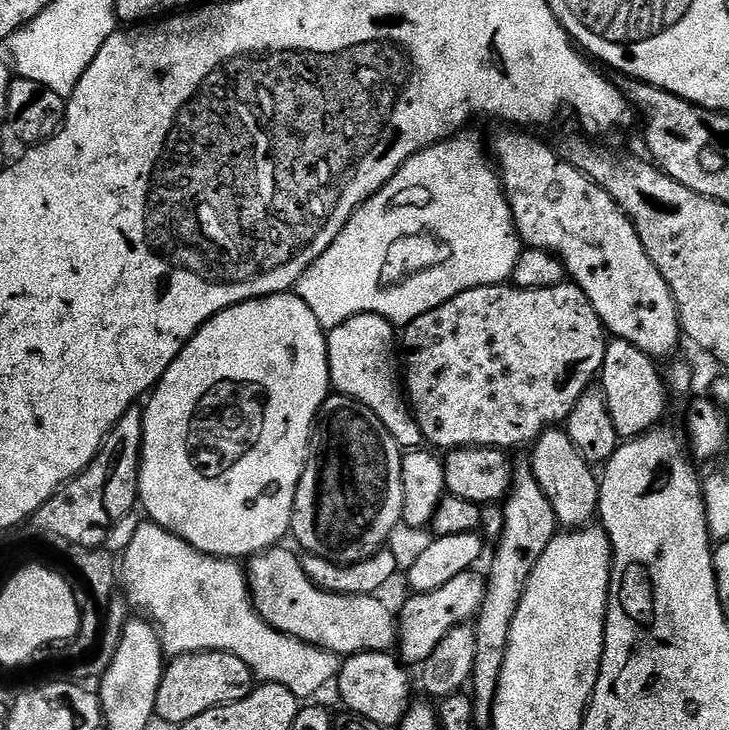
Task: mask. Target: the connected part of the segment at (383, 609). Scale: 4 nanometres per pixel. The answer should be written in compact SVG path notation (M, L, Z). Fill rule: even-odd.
M277 546L261 552L259 556L251 557L247 565L248 591L252 594L252 604L256 613L272 628L285 632L287 636L298 638L307 644L334 652L341 658L353 656L355 652L387 652L395 649L398 644L398 620L386 605L375 596L343 596L322 590L306 578L300 565L297 553L287 552L284 546Z

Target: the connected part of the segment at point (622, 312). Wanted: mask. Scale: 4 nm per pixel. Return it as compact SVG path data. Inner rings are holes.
M504 130L508 132L500 132L492 140L492 152L490 148L490 156L494 161L495 167L498 169L500 183L504 185L504 193L508 199L508 205L512 211L512 220L516 223L516 233L520 235L521 241L527 247L541 248L547 252L555 252L560 257L560 261L564 264L565 273L570 277L571 283L578 285L586 294L586 298L590 298L590 306L594 306L594 310L598 314L598 318L604 324L604 330L609 337L625 340L634 346L638 346L638 350L642 350L653 358L659 356L668 356L682 341L682 333L680 330L680 319L678 318L678 310L676 303L672 297L670 286L666 282L666 278L662 278L662 274L658 274L658 266L654 266L654 262L650 262L650 254L646 254L646 250L642 246L642 242L638 238L636 228L632 225L632 220L626 215L620 207L614 202L614 198L605 188L599 186L585 176L583 172L578 171L572 164L568 163L555 147L552 148L528 130Z

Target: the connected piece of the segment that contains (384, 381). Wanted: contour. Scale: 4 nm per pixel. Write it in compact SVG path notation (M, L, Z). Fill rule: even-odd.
M362 314L342 322L327 333L328 374L330 384L339 395L362 402L390 430L402 450L420 450L426 441L402 387L402 368L398 363L398 332L386 318Z

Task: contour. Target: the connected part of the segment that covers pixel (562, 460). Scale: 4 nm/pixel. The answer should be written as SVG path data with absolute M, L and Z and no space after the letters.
M560 426L545 428L544 432L531 445L530 463L532 473L542 486L546 498L550 498L550 506L554 506L556 523L564 530L579 530L591 525L600 511L600 481L593 465L570 442L570 434Z

